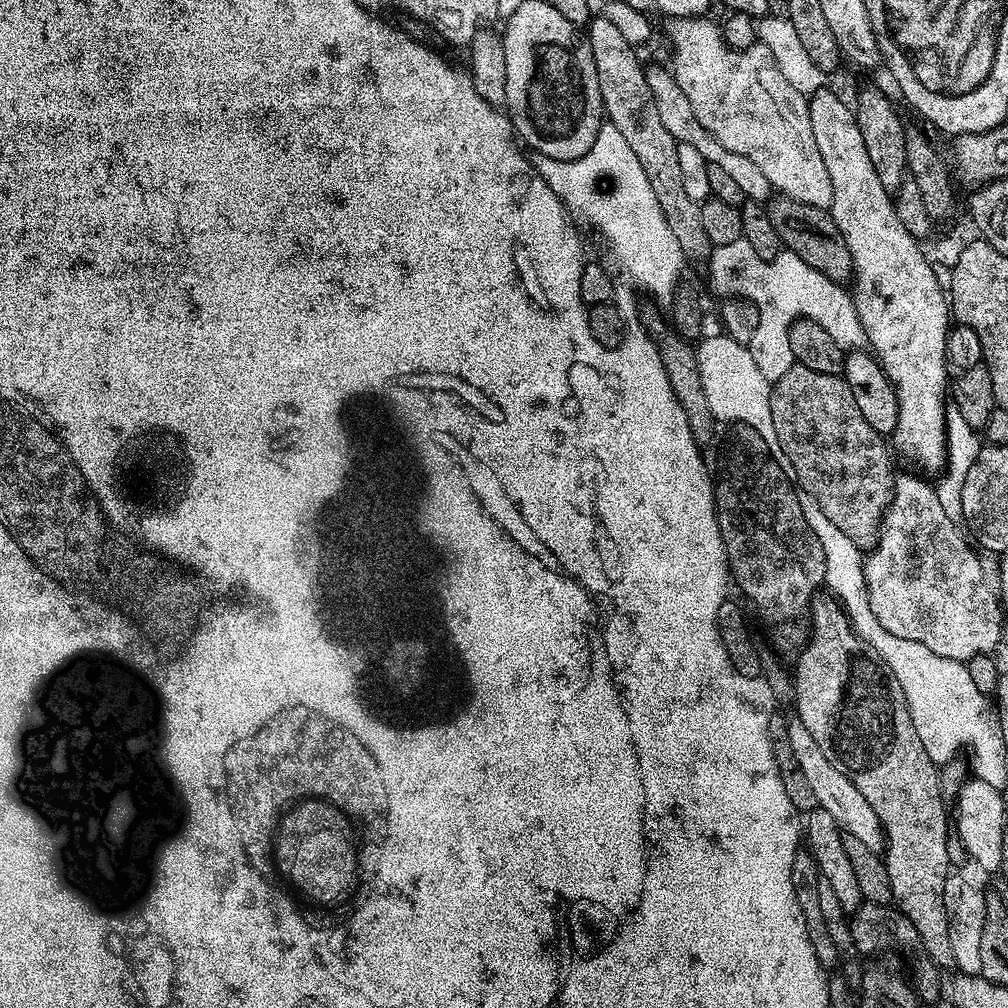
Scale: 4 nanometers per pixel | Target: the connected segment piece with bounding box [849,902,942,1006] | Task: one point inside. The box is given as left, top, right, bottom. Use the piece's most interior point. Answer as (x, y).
(875, 928)

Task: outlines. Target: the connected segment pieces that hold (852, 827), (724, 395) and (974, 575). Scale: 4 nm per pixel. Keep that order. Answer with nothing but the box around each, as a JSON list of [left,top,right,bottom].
[[788,718,884,853],[696,332,776,437],[863,475,1005,662]]

